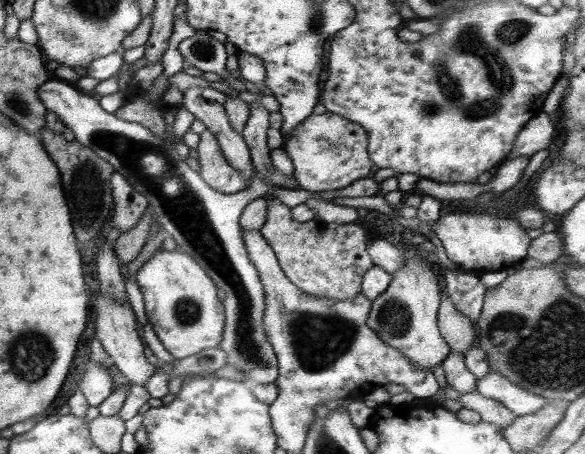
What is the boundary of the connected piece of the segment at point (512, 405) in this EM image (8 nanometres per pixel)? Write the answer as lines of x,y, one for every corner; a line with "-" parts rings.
491,368
482,378
477,379
476,390
486,398
503,404
516,417
538,413
547,403
544,397
526,390

